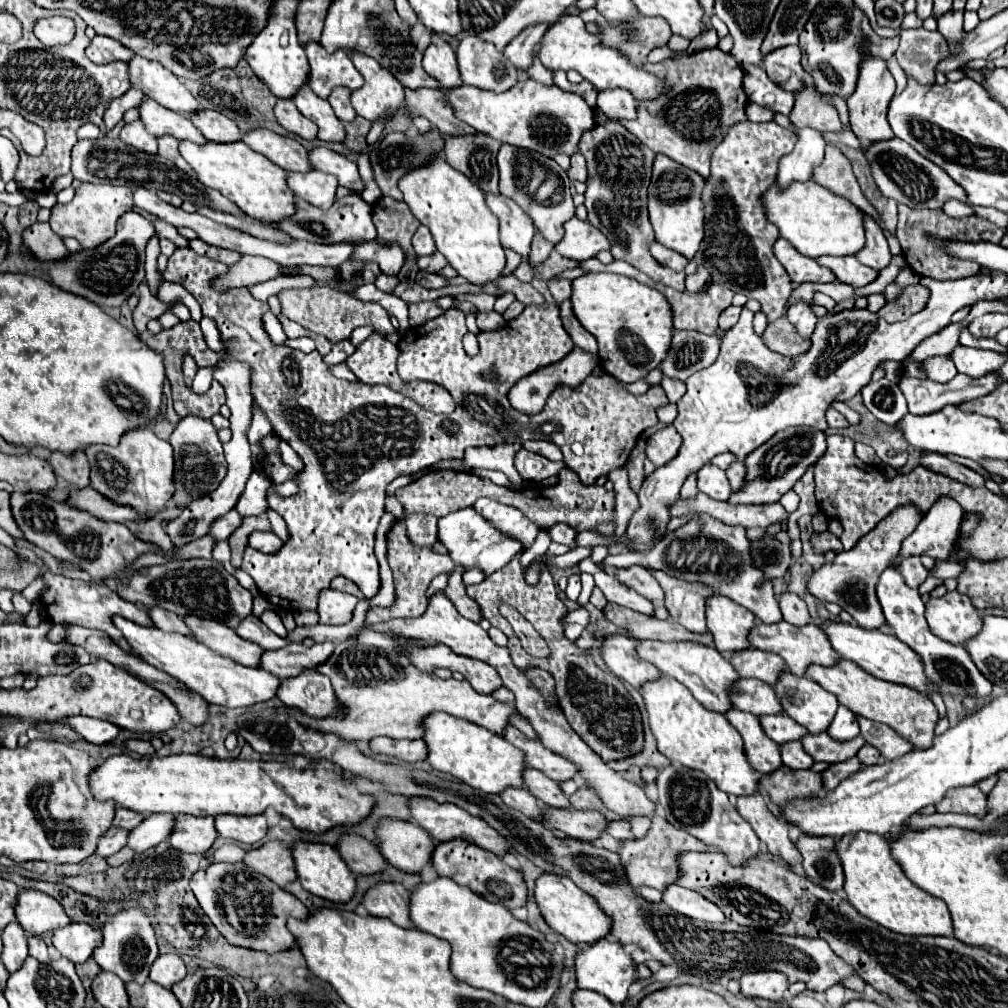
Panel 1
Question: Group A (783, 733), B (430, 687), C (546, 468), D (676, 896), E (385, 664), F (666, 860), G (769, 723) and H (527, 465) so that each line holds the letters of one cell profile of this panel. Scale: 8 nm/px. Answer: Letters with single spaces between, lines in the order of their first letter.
A G
B E
C H
D
F

